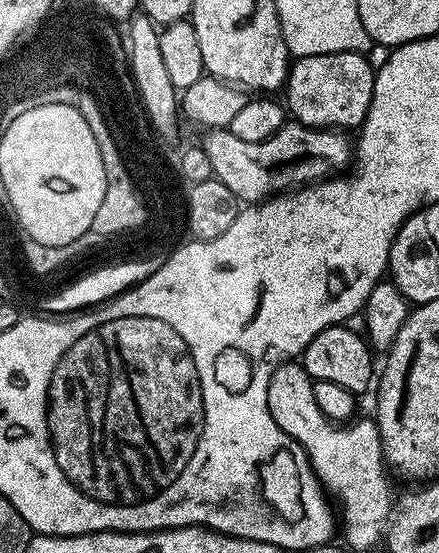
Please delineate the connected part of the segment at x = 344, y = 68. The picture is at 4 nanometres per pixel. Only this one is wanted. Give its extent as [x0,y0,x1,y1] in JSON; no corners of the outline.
[283,53,374,131]

